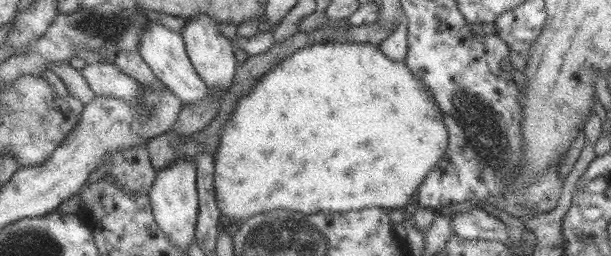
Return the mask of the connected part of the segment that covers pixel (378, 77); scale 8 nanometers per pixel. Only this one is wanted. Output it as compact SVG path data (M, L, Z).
M315 43L295 51L289 58L278 64L269 74L262 76L258 83L245 95L224 124L220 143L214 159L216 162L215 198L220 206L224 225L236 228L259 214L274 210L297 210L303 214L335 213L361 210L367 207L397 208L411 207L417 187L435 164L439 162L447 146L447 131L441 120L438 104L422 89L420 82L412 75L404 62L387 59L378 45L357 43Z

